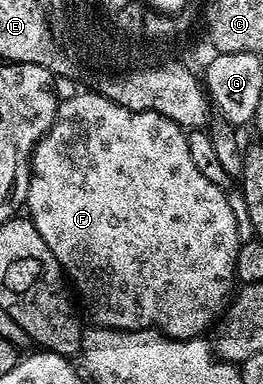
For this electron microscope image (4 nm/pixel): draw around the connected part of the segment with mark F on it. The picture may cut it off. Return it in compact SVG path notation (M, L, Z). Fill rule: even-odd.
M89 89L82 92L82 95L73 95L70 99L62 98L58 102L55 121L35 145L33 157L29 160L28 218L33 220L39 237L47 241L47 249L55 253L62 272L71 280L72 286L81 290L81 295L97 322L94 324L115 331L156 329L168 335L170 339L191 339L200 336L201 330L205 326L208 328L218 318L219 312L226 306L234 290L232 279L235 279L237 269L237 252L243 242L243 236L237 232L238 212L228 203L223 188L211 185L211 181L207 181L207 177L203 177L203 173L195 169L195 161L191 161L189 140L178 123L154 111L132 111L111 101L106 95L94 93Z

